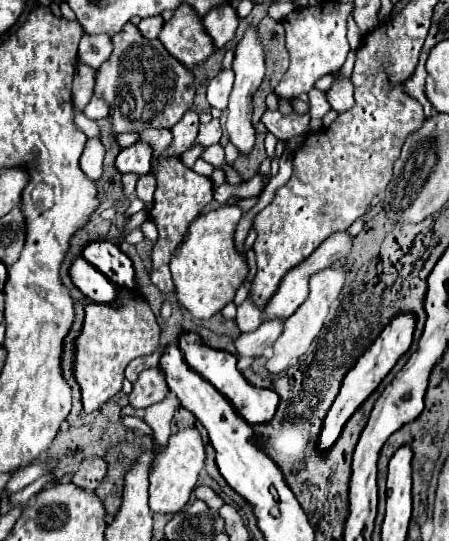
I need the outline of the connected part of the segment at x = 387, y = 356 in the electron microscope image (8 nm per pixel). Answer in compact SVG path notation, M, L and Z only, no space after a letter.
M399 312L393 322L389 322L381 334L373 340L373 344L363 352L363 356L355 362L355 366L345 374L343 378L343 384L341 384L341 390L331 406L331 410L327 412L327 418L323 422L323 428L321 428L321 434L317 438L317 452L319 454L325 454L333 444L335 440L339 438L343 426L347 424L347 420L351 418L351 414L367 400L367 396L379 386L379 382L387 376L387 372L395 366L395 362L399 360L401 354L407 352L407 348L411 346L411 340L413 340L413 330L415 330L415 316L411 312Z

